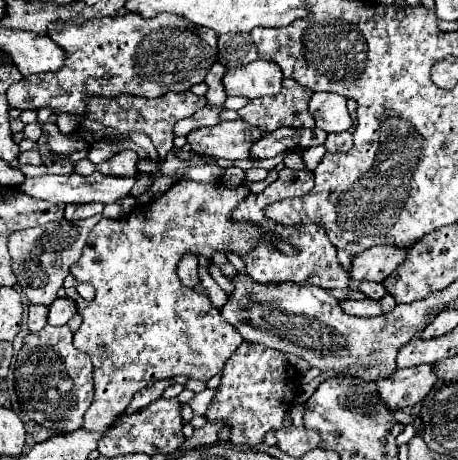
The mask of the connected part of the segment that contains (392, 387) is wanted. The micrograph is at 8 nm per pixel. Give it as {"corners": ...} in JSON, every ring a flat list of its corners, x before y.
{"corners":[[418,365,408,369,398,369,390,379,376,381,378,397,382,397,384,405,390,409,410,409,420,403,430,387,436,383,430,365]]}

